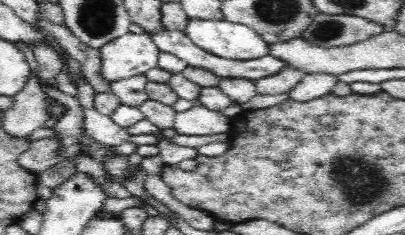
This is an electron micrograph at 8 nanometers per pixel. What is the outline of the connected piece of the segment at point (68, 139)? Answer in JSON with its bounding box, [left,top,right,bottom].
[54,97,138,166]

